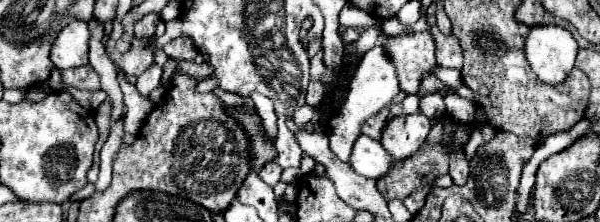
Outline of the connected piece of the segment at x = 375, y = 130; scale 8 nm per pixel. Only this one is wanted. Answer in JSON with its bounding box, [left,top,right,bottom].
[361,106,389,140]

